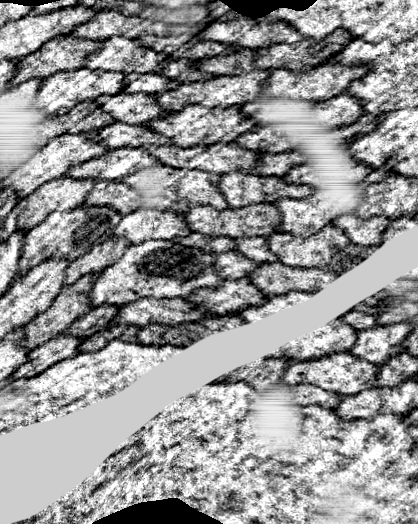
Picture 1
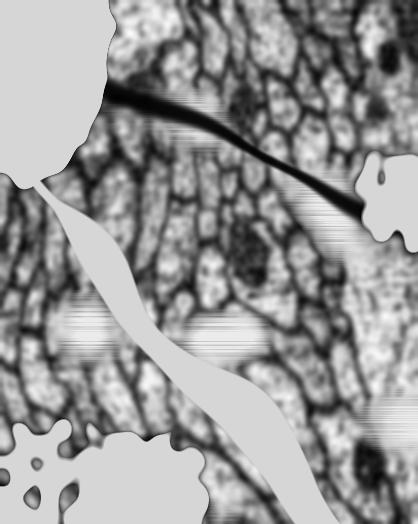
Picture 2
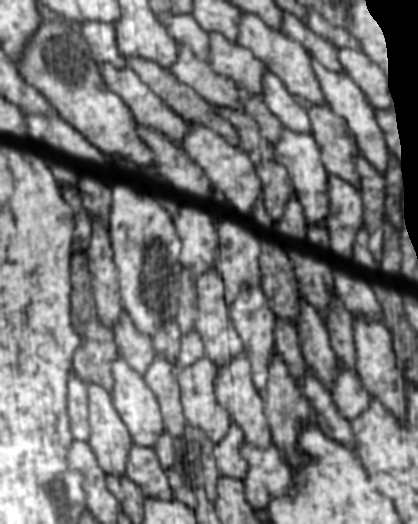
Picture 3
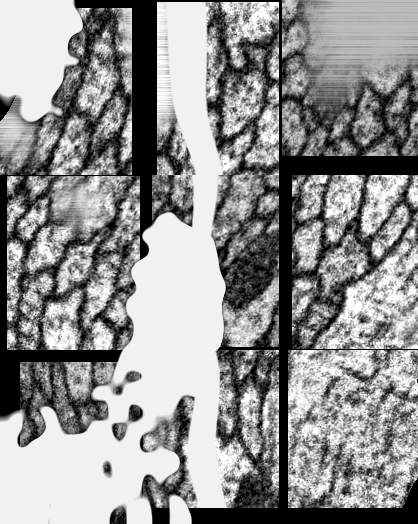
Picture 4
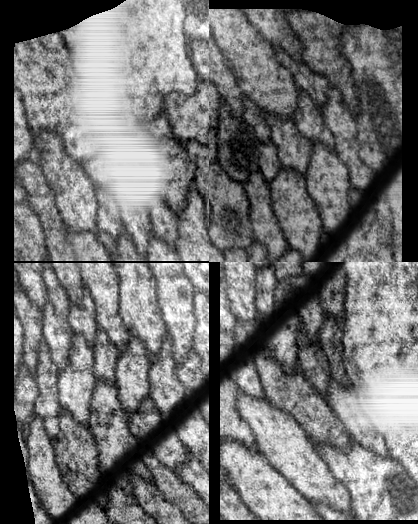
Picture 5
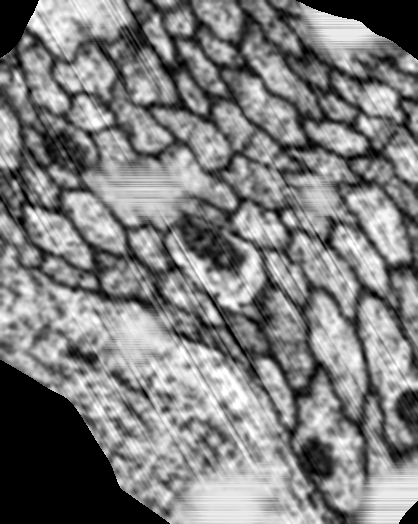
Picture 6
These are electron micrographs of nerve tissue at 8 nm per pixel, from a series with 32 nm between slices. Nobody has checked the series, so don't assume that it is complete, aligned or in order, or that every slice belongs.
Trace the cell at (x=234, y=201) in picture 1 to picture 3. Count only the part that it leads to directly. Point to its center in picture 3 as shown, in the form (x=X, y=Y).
(x=249, y=312)

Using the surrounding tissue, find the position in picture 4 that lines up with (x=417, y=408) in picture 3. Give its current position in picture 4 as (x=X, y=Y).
(x=94, y=25)

